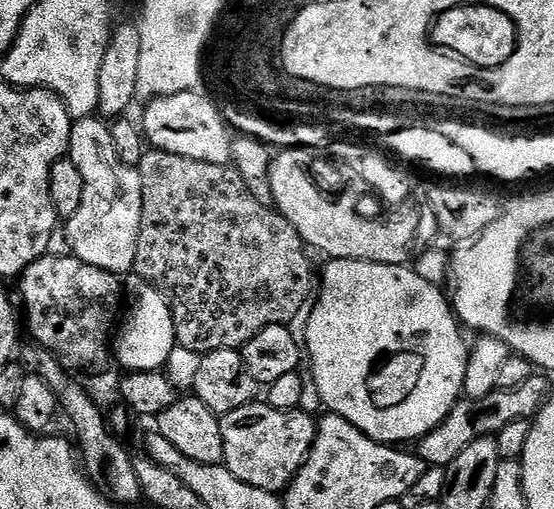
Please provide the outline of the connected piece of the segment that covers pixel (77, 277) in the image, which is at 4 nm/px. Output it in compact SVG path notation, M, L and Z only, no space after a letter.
M47 254L32 262L32 266L25 268L17 281L22 304L26 307L24 324L25 327L26 324L30 327L29 339L46 347L70 370L83 368L86 372L98 372L109 360L110 363L112 360L112 337L119 323L118 307L122 304L122 284L118 281L121 279L115 273L100 270L100 266L92 266L76 255L54 255Z

